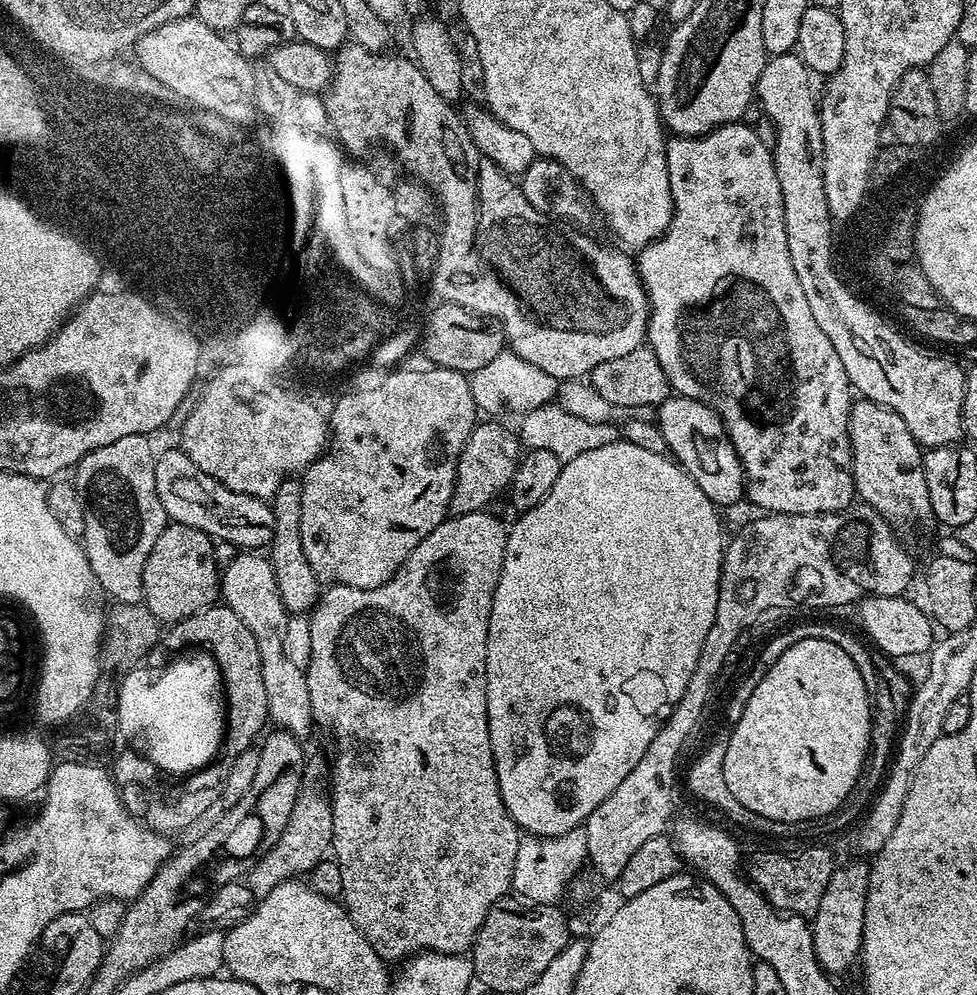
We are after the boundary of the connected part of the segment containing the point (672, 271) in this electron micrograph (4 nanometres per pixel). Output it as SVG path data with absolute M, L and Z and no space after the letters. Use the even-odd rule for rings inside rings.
M737 122L723 124L721 128L715 128L704 136L673 135L665 143L666 170L672 195L672 221L658 239L639 249L635 257L636 272L640 275L650 305L646 344L651 348L654 358L658 358L675 395L701 400L720 416L726 434L738 454L740 465L744 467L749 501L752 499L765 513L782 516L817 516L823 512L840 512L857 499L852 477L852 443L848 433L854 389L842 366L842 358L838 358L834 346L830 346L830 338L826 338L818 322L814 322L814 314L810 314L810 306L806 302L806 294L802 294L798 274L794 274L794 262L790 262L790 250L786 246L782 186L778 186L772 149L767 143L764 145L763 138L756 131L755 127Z

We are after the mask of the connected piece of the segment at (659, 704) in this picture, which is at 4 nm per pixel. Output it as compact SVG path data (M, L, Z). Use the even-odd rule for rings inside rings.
M621 438L612 444L598 446L598 450L589 450L586 454L580 454L565 463L558 474L558 482L554 482L554 486L550 486L550 494L546 494L546 498L542 498L542 502L538 502L538 506L534 510L523 513L516 525L511 525L502 574L498 586L494 590L494 602L488 623L486 710L488 711L490 746L494 754L494 768L498 774L498 788L502 794L502 802L506 806L510 818L514 818L514 822L525 833L543 837L562 835L566 834L567 831L580 828L591 812L598 810L598 806L602 802L606 802L606 798L610 798L610 794L614 794L614 789L621 784L622 778L626 778L626 774L630 774L630 770L634 770L634 766L638 766L638 762L642 762L642 754L646 754L650 742L654 742L658 730L668 721L674 706L682 698L682 694L686 694L686 686L690 686L694 666L698 666L698 662L702 659L702 642L706 642L706 634L710 634L710 626L714 626L714 614L718 606L720 567L724 564L726 535L724 536L723 530L720 529L720 516L716 512L719 512L717 505L712 504L710 498L706 498L706 494L702 494L702 490L698 490L698 482L694 482L694 478L690 478L690 474L685 472L675 460L667 455L653 454L650 450L642 450L642 446L634 446L628 440Z

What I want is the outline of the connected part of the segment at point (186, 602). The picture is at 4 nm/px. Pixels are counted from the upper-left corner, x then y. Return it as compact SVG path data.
M169 523L150 550L143 567L143 603L161 623L179 624L203 609L213 607L220 596L219 564L214 542L204 531L182 523Z

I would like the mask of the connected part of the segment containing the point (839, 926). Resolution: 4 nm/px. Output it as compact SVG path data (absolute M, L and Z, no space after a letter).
M852 860L841 868L840 865L833 867L830 882L826 882L826 890L822 890L822 902L818 902L818 910L810 917L816 960L833 978L839 977L839 972L846 971L860 958L866 922L866 894L870 886L870 864L864 860Z

